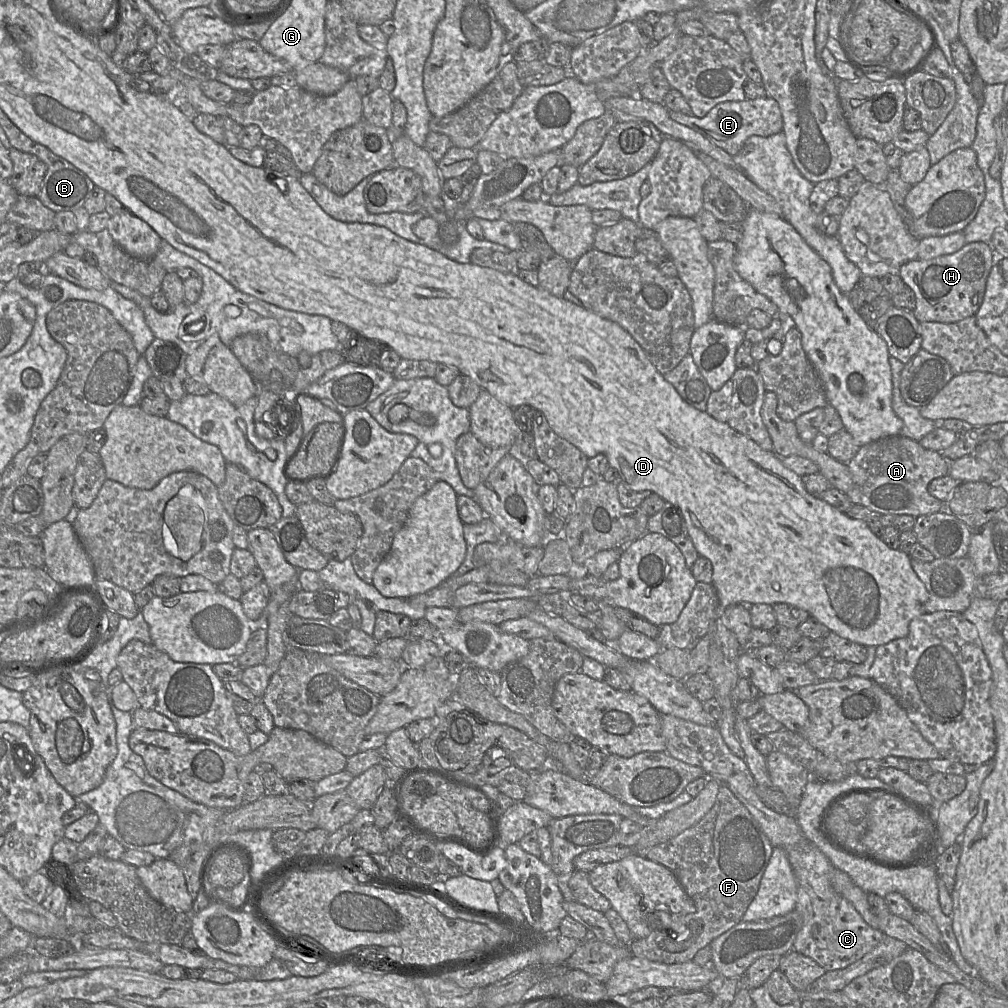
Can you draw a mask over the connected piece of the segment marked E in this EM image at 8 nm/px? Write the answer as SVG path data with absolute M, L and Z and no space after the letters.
M770 97L719 103L702 118L676 111L669 111L669 115L674 121L699 132L731 156L735 156L751 136L769 137L783 131L781 110L778 103Z

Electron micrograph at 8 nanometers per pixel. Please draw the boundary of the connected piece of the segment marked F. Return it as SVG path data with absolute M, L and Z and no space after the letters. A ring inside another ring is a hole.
M720 784L713 807L698 823L669 841L654 846L645 855L647 859L673 872L693 901L695 912L685 917L679 917L673 912L665 914L665 917L661 919L662 929L653 931L645 938L634 939L629 944L631 954L664 964L692 961L700 949L708 946L715 938L742 922L743 915L757 894L772 852L773 846L757 821L730 789Z

